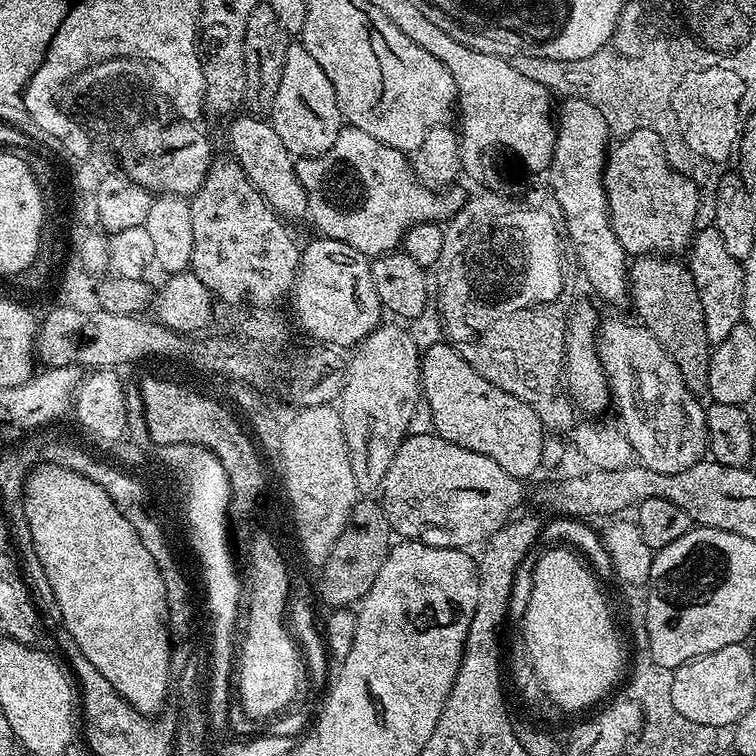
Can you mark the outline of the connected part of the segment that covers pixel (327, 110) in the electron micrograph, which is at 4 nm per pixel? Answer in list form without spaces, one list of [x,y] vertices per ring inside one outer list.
[[[299,42],[289,43],[288,49],[284,51],[282,78],[278,82],[278,94],[274,94],[270,123],[278,138],[282,138],[282,146],[286,146],[286,150],[296,158],[321,156],[330,150],[330,146],[334,146],[334,138],[338,138],[340,133],[342,117],[334,86],[330,86],[326,70],[314,62],[310,50],[306,50]]]

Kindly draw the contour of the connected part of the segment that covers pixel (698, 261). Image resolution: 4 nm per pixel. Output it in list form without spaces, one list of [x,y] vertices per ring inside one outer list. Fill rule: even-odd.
[[[715,226],[699,229],[693,235],[690,245],[690,267],[694,286],[698,286],[698,298],[702,302],[702,314],[706,322],[706,338],[709,345],[722,342],[722,338],[730,335],[734,326],[742,323],[742,298],[744,297],[744,266],[743,263],[730,258],[726,250],[726,242],[722,242],[722,234],[718,234]]]

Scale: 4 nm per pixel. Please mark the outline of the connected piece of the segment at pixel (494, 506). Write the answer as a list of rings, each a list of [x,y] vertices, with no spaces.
[[[433,432],[407,435],[401,441],[381,481],[378,496],[388,525],[399,537],[416,538],[421,535],[422,528],[438,528],[447,534],[453,547],[467,549],[486,542],[513,517],[524,498],[522,484],[519,477],[506,473],[494,459],[455,446]]]

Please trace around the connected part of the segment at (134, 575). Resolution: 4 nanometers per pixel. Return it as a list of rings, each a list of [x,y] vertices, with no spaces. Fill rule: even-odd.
[[[41,463],[33,467],[24,482],[24,517],[34,542],[34,550],[42,562],[44,577],[58,598],[63,626],[74,638],[78,650],[90,658],[94,670],[114,686],[126,702],[145,714],[153,714],[168,696],[168,675],[174,658],[162,647],[162,634],[168,629],[170,599],[164,590],[166,581],[155,565],[134,526],[124,517],[110,494],[90,477],[60,466]]]

